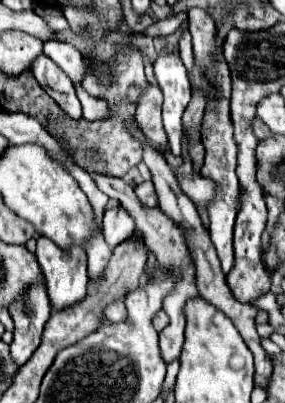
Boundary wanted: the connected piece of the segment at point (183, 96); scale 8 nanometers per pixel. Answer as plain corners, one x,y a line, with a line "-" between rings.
168,52
164,56
158,56
158,60
154,62
154,76
164,94
162,118
164,118
164,130
170,142
170,152
180,152
180,140
182,140
180,118
190,102
188,72
180,54

